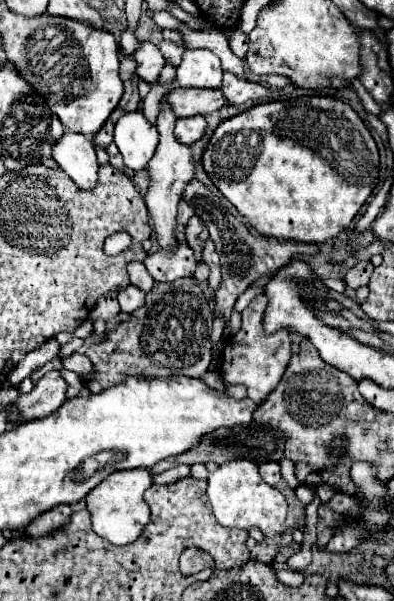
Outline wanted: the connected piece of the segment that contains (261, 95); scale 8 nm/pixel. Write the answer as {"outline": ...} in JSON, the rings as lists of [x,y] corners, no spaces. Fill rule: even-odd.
{"outline":[[[223,73],[223,85],[221,85],[221,91],[225,93],[225,97],[229,99],[231,105],[241,105],[249,99],[269,99],[271,97],[271,89],[257,83],[257,81],[251,81],[251,79],[241,79],[233,73]]]}

